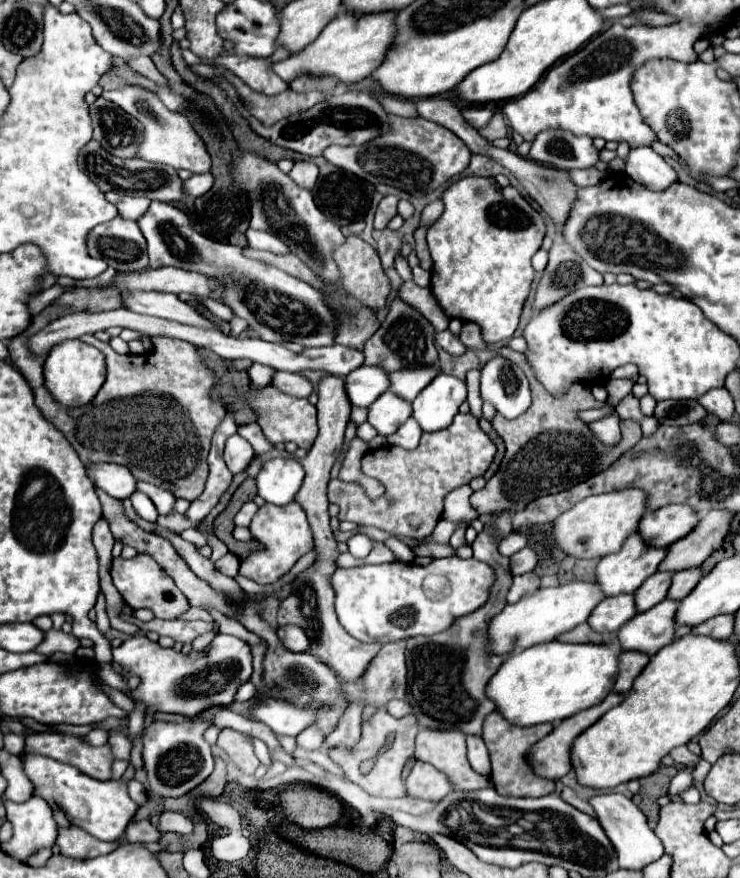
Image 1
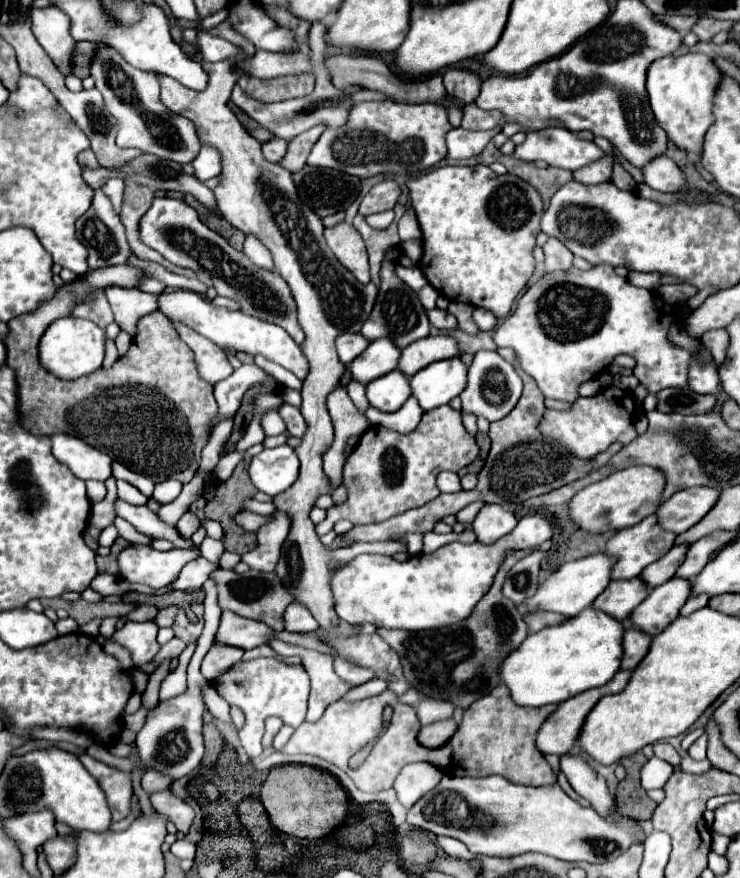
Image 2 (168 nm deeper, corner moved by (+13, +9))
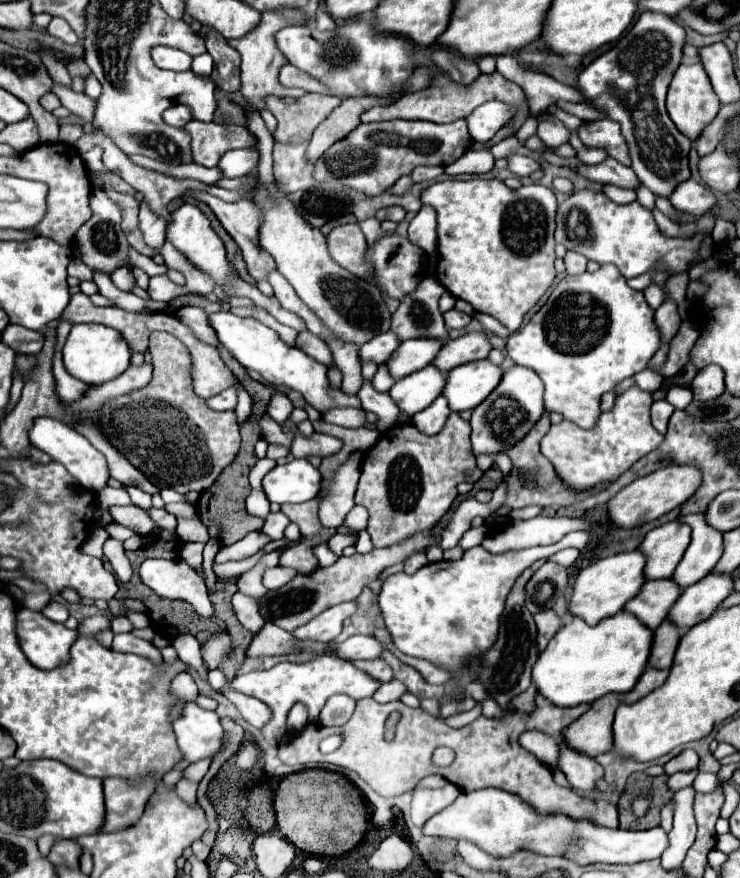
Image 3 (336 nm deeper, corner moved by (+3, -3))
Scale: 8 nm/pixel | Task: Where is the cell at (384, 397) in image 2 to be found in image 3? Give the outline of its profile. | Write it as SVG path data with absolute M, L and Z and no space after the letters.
M428 365L420 371L414 371L412 375L398 379L390 389L390 395L398 403L398 407L412 417L442 393L444 377L446 373L442 373L434 365Z

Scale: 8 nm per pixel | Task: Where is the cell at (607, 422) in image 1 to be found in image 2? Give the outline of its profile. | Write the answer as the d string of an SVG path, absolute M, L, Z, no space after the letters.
M616 385L606 387L606 389L594 397L576 399L570 411L546 409L544 419L540 421L538 429L546 437L566 445L568 451L572 451L574 455L578 455L582 459L590 459L590 457L606 451L608 445L614 441L620 441L624 445L630 443L636 437L636 431L634 431L634 397L630 391L624 391Z

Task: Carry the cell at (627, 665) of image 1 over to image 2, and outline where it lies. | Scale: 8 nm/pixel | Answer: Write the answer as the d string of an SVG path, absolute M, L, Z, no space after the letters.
M628 627L622 637L624 655L622 655L620 669L634 669L642 661L642 657L648 653L650 641L652 641L650 635L644 635L638 629L634 631L634 627Z

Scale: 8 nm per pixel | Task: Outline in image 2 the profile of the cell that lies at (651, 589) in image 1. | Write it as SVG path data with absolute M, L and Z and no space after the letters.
M674 545L662 559L650 563L650 567L646 567L642 571L642 575L640 575L640 579L644 581L644 585L648 589L654 589L654 587L666 583L668 579L672 579L674 573L676 573L676 569L678 569L678 565L682 563L682 559L686 555L686 549L688 547L684 547L684 545Z

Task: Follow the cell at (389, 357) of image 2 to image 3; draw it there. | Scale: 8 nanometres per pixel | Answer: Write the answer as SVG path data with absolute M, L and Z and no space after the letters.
M408 339L402 341L400 347L394 351L394 355L386 361L390 375L394 379L400 379L404 375L410 375L412 371L418 371L436 359L438 351L444 347L446 341L440 339Z

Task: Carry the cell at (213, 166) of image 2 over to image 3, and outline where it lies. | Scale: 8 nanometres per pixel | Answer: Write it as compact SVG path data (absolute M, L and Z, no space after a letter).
M254 147L248 149L234 149L224 153L224 157L220 159L220 169L224 173L224 177L242 177L248 175L256 169L260 161L260 151Z

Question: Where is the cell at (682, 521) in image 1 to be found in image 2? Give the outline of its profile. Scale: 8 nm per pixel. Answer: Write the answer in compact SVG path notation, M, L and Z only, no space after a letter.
M690 487L676 491L670 499L662 501L660 507L656 509L658 523L662 523L666 531L674 531L674 533L688 531L710 511L716 499L718 499L718 491L712 487Z

